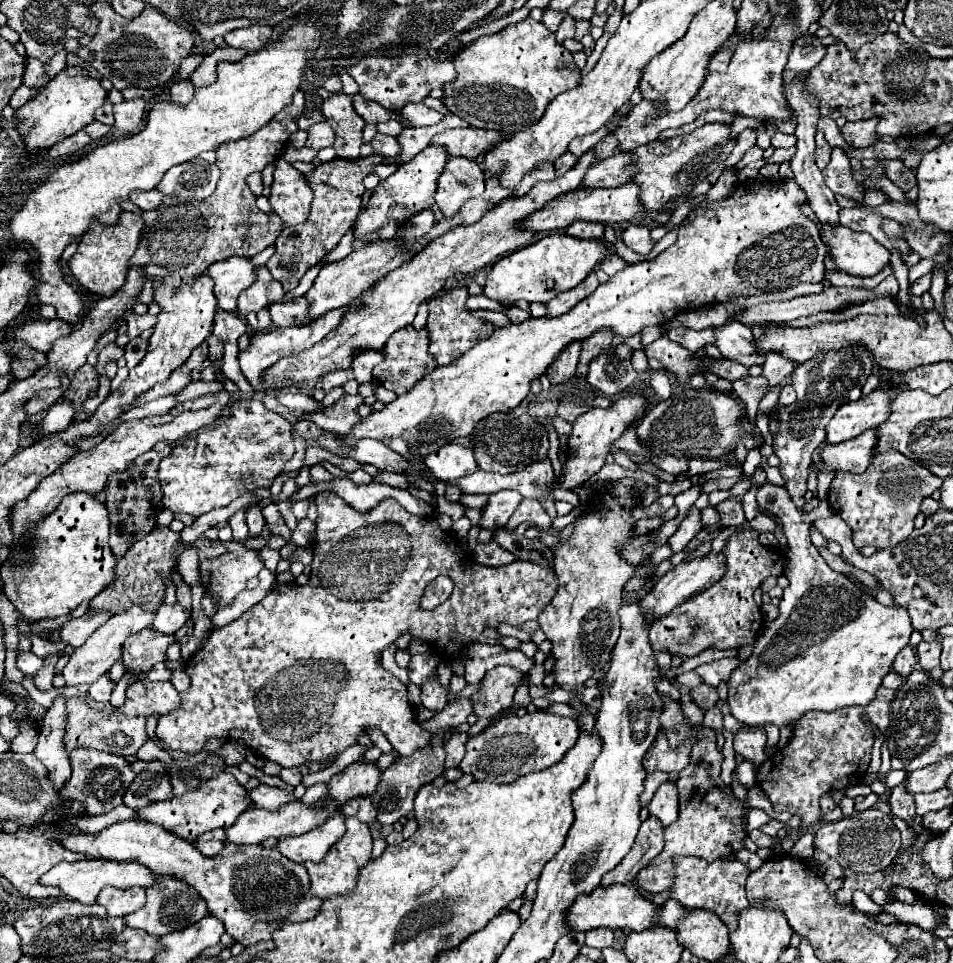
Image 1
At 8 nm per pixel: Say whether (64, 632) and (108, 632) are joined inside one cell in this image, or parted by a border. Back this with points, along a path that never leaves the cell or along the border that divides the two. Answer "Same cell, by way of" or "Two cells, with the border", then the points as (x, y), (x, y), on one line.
Two cells, with the border (75, 649), (84, 645), (85, 641), (112, 616)

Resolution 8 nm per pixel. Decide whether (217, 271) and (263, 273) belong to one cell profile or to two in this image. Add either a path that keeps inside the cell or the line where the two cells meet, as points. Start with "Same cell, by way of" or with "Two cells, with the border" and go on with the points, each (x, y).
Two cells, with the border (236, 314), (237, 299), (239, 298), (239, 295), (245, 289), (251, 287), (251, 285), (253, 285), (253, 283), (256, 281), (256, 267)

